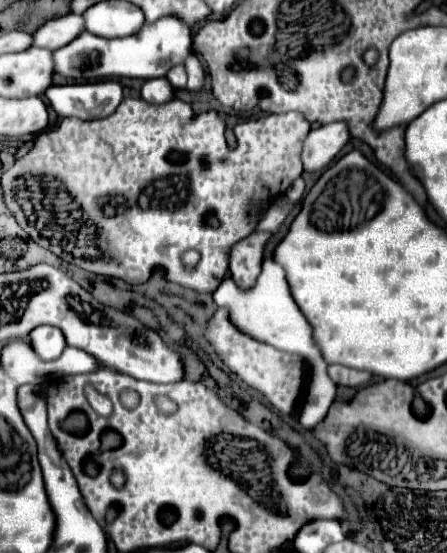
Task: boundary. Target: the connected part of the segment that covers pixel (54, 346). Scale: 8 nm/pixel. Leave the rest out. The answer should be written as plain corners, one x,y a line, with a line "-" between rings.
54,326
34,328
30,334
30,340
32,340
32,348
36,350
36,354
42,360
56,360
62,354
62,350
66,348
62,330
54,328

